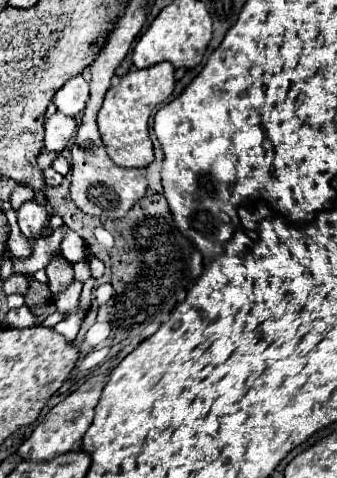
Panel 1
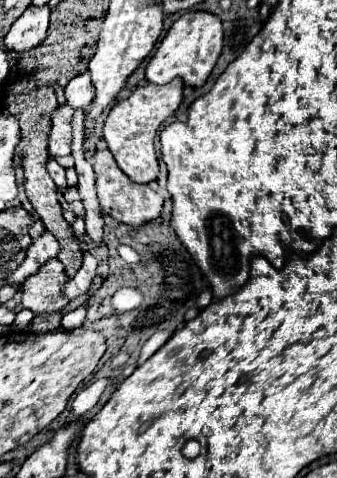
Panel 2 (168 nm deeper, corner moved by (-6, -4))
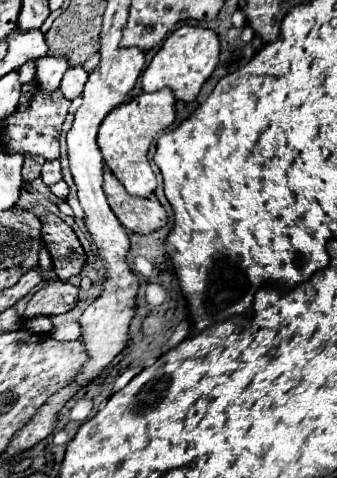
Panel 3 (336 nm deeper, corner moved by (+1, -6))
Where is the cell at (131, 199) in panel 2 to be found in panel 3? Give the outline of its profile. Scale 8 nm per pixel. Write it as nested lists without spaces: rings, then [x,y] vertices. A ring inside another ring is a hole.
[[[110,170],[104,172],[104,192],[120,224],[136,234],[150,234],[168,220],[166,210],[158,200],[130,196]]]

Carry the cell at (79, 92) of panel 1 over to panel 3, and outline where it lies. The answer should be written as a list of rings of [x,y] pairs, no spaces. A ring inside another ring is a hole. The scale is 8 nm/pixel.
[[[80,66],[70,68],[70,70],[66,70],[66,74],[62,78],[60,90],[68,100],[74,100],[74,98],[78,98],[82,94],[82,88],[84,88],[86,80],[88,80],[88,72],[84,68],[80,68]]]

